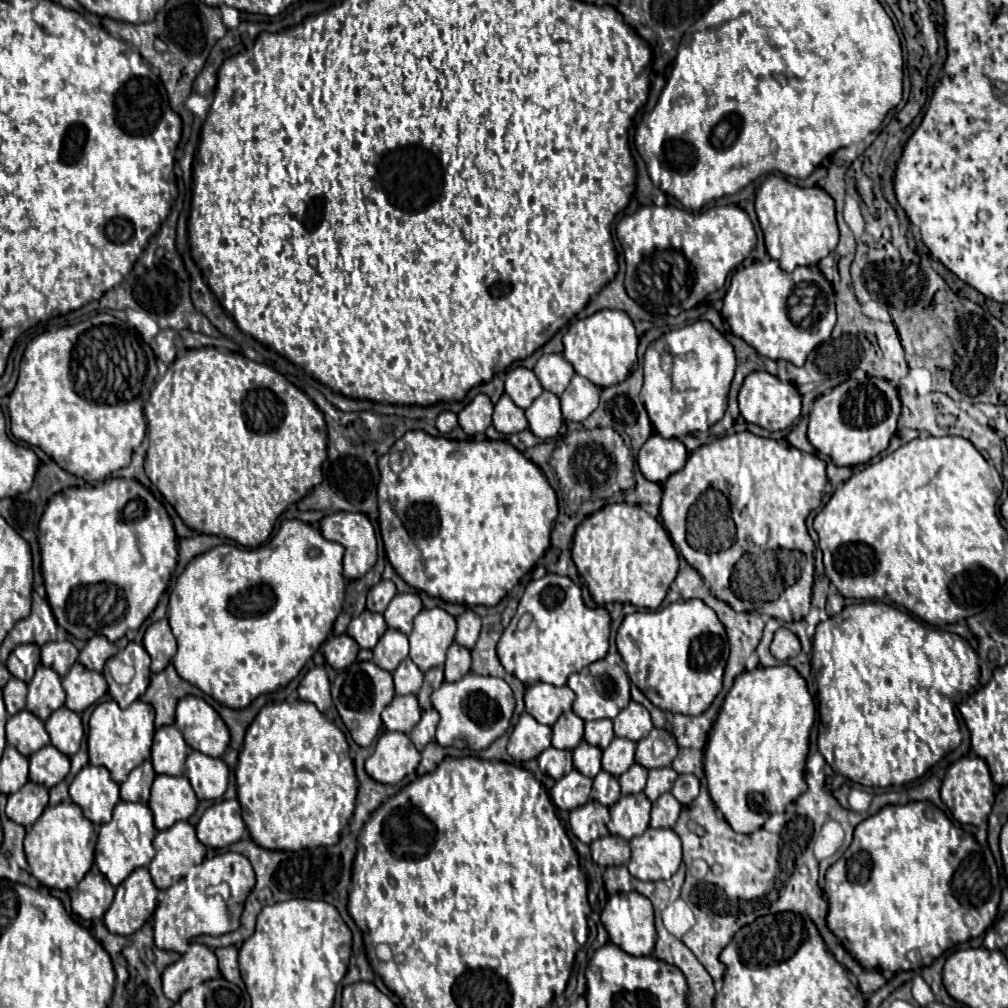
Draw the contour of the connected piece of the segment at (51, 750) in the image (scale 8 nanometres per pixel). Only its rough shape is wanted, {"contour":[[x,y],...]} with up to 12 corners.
{"contour":[[46,745],[30,755],[30,781],[58,785],[70,759]]}

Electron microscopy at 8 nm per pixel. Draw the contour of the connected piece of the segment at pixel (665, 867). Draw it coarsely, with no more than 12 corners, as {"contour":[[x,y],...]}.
{"contour":[[648,827],[630,841],[628,871],[640,881],[670,879],[682,863],[672,829]]}

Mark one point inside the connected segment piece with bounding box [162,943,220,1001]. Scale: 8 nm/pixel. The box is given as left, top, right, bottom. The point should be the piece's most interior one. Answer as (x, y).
(199, 963)

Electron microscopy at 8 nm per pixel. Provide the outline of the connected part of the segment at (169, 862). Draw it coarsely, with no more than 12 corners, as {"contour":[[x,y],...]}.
{"contour":[[178,821],[154,837],[150,875],[158,889],[206,857],[196,829]]}

